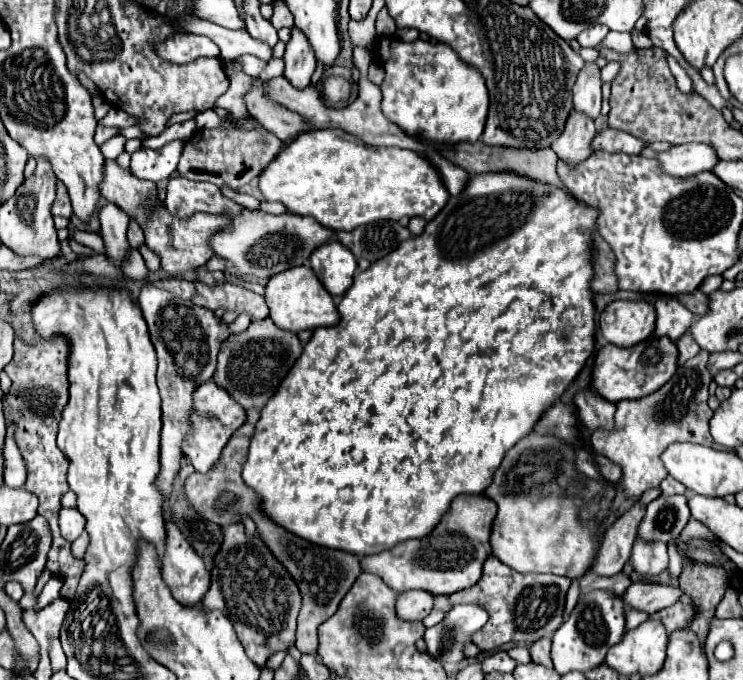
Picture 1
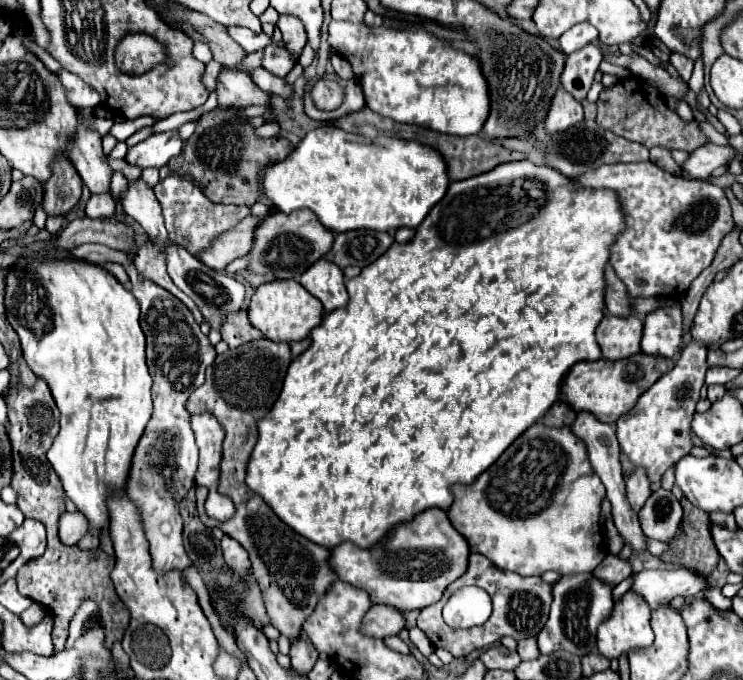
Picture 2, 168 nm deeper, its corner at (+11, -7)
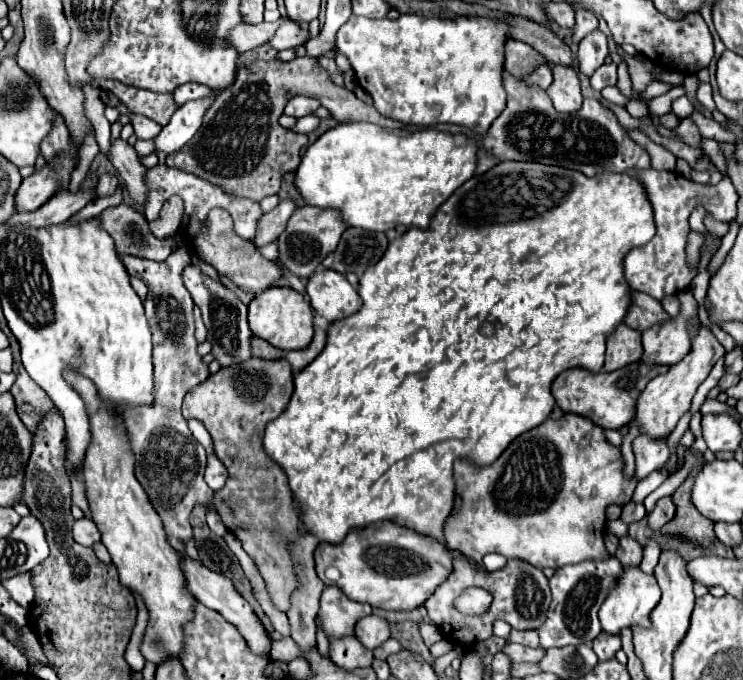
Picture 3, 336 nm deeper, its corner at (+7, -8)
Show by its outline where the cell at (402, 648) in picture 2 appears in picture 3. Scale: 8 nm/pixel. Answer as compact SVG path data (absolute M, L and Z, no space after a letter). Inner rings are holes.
M389 638L384 644L373 651L375 658L386 661L391 654L398 653L402 650L401 644L394 638Z

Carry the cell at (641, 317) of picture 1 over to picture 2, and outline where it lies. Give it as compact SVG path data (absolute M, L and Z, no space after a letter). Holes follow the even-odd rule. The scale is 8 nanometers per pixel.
M608 313L596 329L596 339L604 359L608 361L618 361L636 355L640 353L642 319L638 319L636 315L616 317Z

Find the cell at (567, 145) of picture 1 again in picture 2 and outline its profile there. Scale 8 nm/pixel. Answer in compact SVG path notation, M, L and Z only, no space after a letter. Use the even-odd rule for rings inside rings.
M558 89L556 97L552 97L552 105L548 109L548 117L546 117L546 129L550 133L556 131L564 131L572 125L576 125L578 121L584 119L584 111L582 105L566 91L566 89Z

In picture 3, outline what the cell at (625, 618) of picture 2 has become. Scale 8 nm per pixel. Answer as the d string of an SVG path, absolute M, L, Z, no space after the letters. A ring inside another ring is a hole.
M624 568L624 576L616 584L616 590L612 590L608 594L608 598L604 600L604 604L598 612L602 630L610 636L618 636L620 630L624 630L624 628L634 628L634 626L650 628L648 614L656 608L658 600L660 600L660 588L656 584L654 576L644 574L640 568Z

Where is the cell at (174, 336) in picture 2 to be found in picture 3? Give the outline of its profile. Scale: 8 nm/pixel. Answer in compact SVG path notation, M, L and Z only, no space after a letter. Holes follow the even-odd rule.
M184 246L172 252L164 262L122 256L122 264L128 274L138 276L148 286L144 308L154 342L154 402L152 406L128 410L128 414L124 414L124 424L136 456L136 480L140 480L152 506L160 514L168 542L182 554L186 552L186 542L190 540L188 516L192 508L196 504L208 504L214 494L214 490L210 490L204 482L206 452L200 442L192 438L180 412L182 398L210 376L208 364L198 354L198 340L194 338L194 302L180 278L184 266L190 262L190 254Z

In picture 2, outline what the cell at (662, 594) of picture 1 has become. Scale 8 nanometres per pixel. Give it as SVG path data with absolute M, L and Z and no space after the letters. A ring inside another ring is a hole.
M662 569L662 571L640 571L634 579L632 591L640 593L652 609L672 601L676 595L694 597L708 587L708 579L692 569Z

